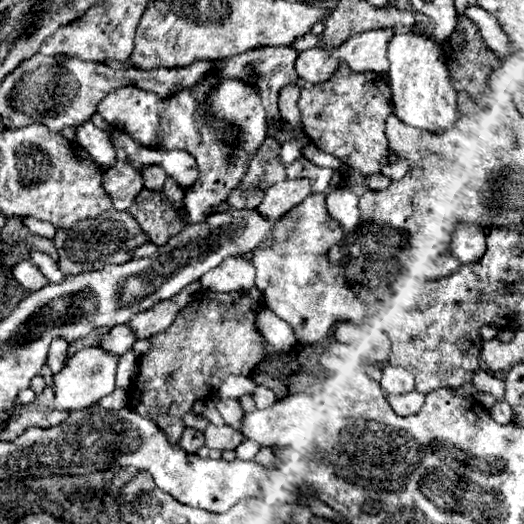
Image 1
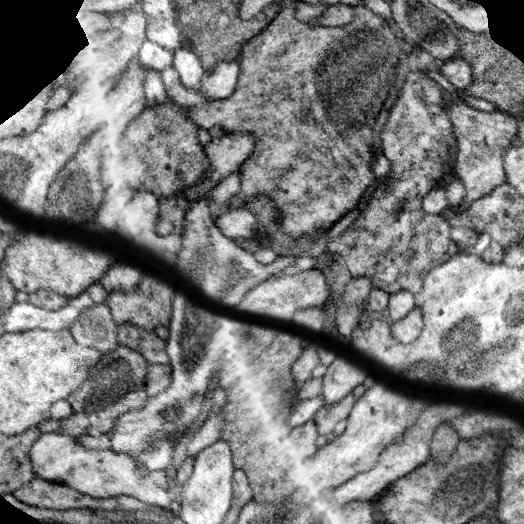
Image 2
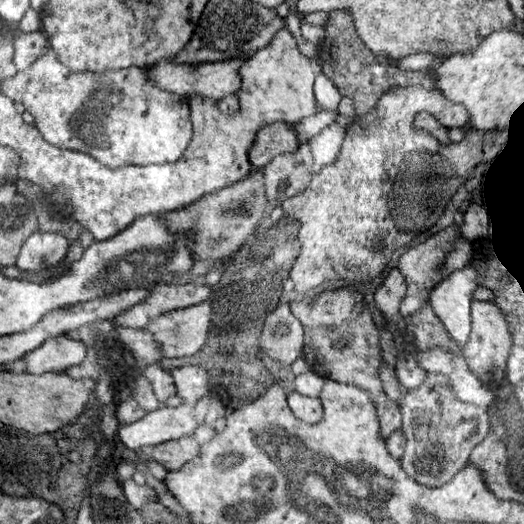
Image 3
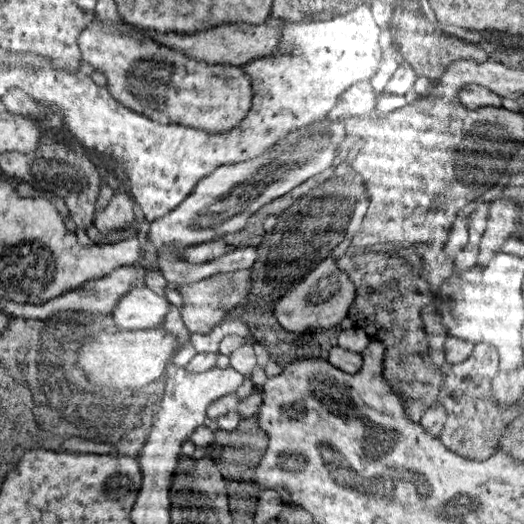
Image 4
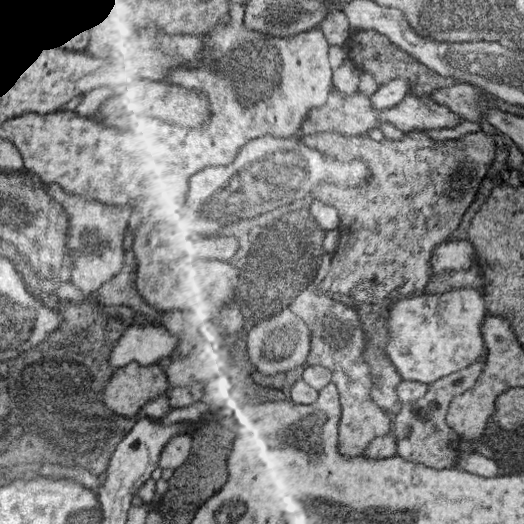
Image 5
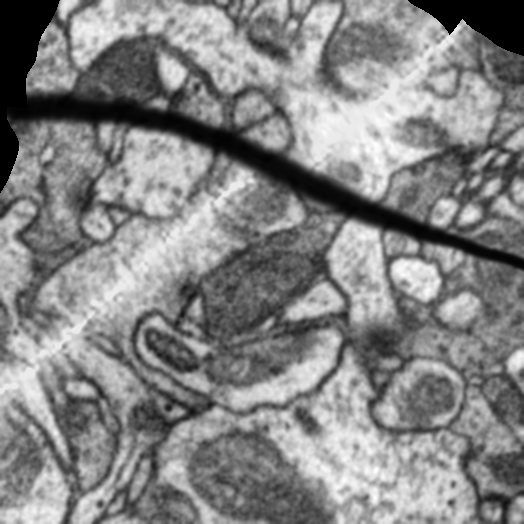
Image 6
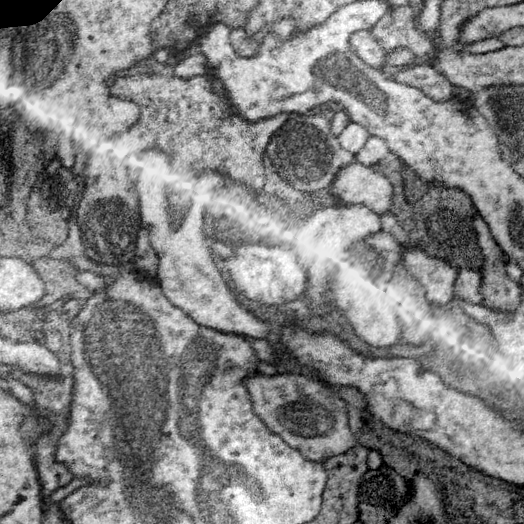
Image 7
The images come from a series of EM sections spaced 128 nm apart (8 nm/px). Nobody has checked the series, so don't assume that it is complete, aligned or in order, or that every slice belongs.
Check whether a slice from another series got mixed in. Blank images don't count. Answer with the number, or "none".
none

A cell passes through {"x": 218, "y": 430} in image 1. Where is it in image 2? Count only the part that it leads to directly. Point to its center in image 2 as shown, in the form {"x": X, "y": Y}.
{"x": 327, "y": 416}

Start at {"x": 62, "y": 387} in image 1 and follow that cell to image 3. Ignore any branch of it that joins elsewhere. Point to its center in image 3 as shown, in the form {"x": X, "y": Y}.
{"x": 60, "y": 353}

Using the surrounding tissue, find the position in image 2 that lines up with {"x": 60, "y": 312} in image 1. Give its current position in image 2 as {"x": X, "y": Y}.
{"x": 137, "y": 461}

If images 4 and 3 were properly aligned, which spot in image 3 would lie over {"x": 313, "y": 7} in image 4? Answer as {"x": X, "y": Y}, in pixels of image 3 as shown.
{"x": 234, "y": 40}

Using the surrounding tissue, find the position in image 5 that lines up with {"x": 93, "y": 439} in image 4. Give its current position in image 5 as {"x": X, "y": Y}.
{"x": 51, "y": 474}

